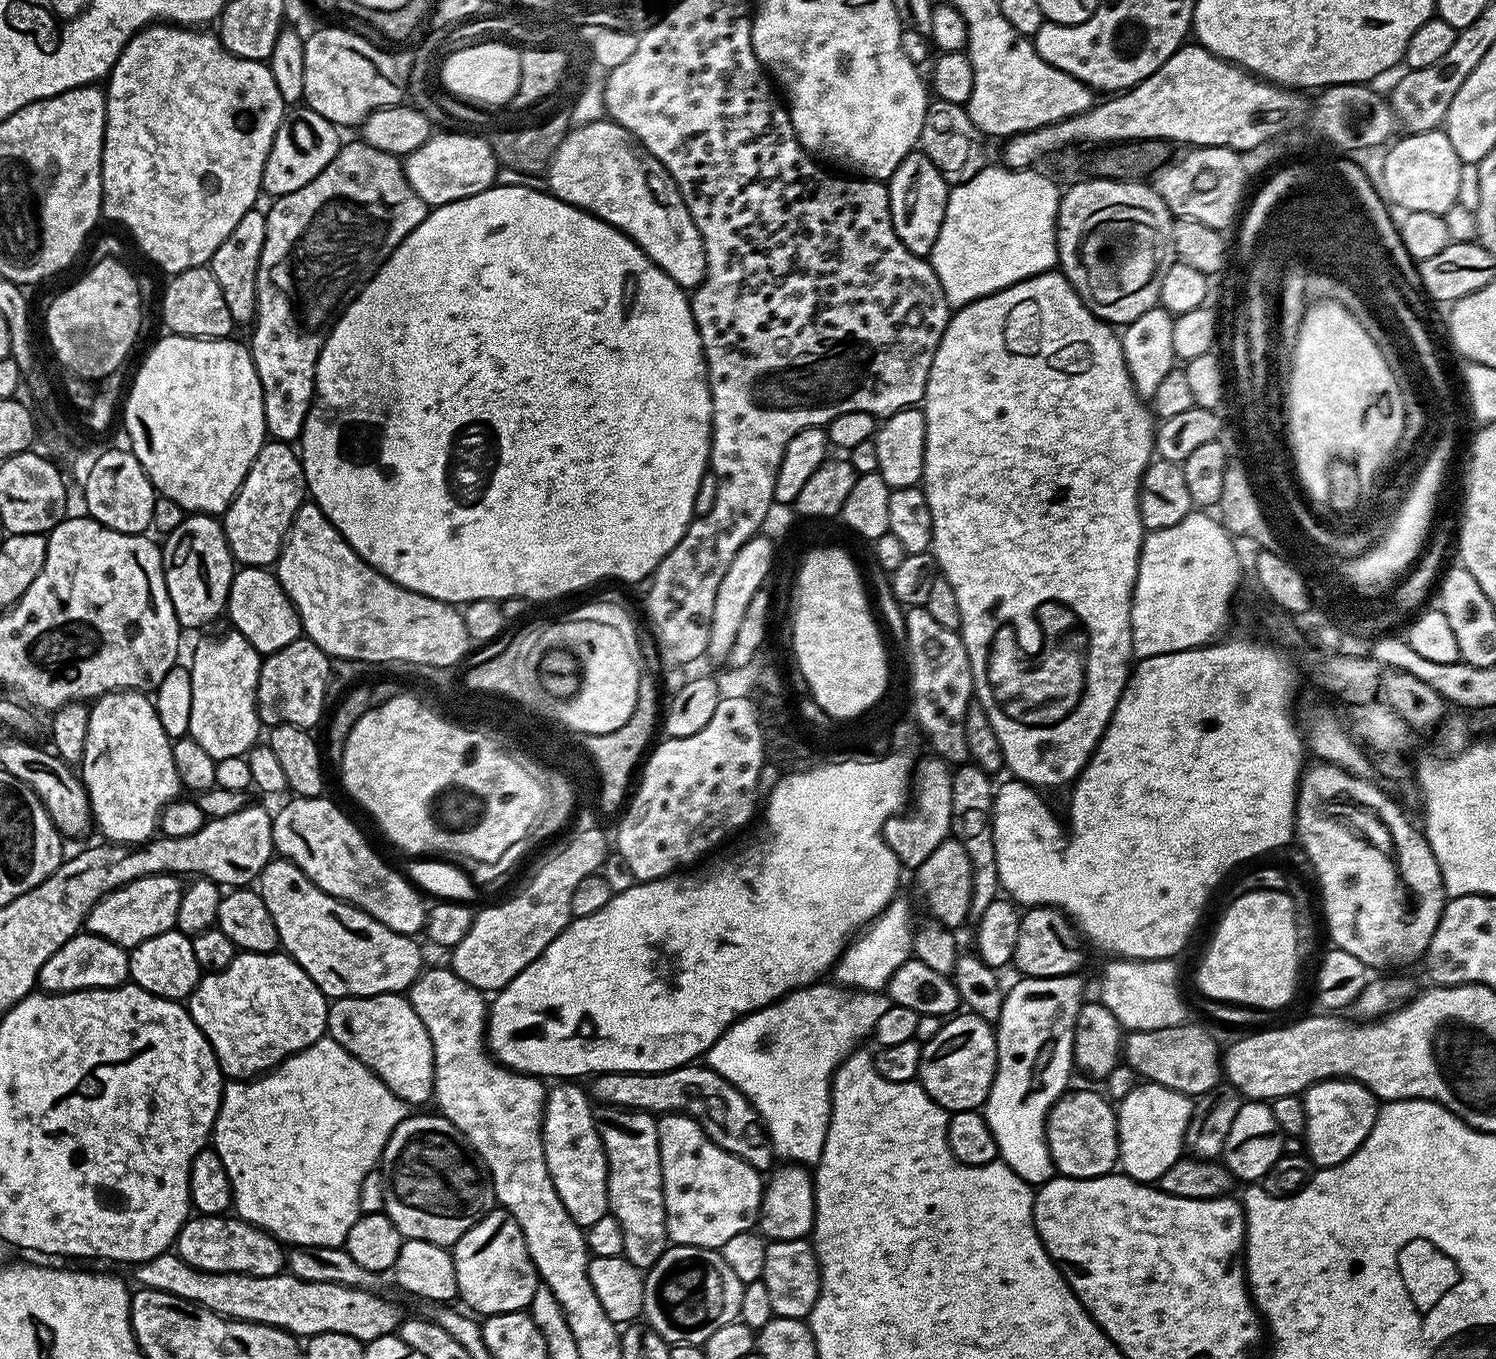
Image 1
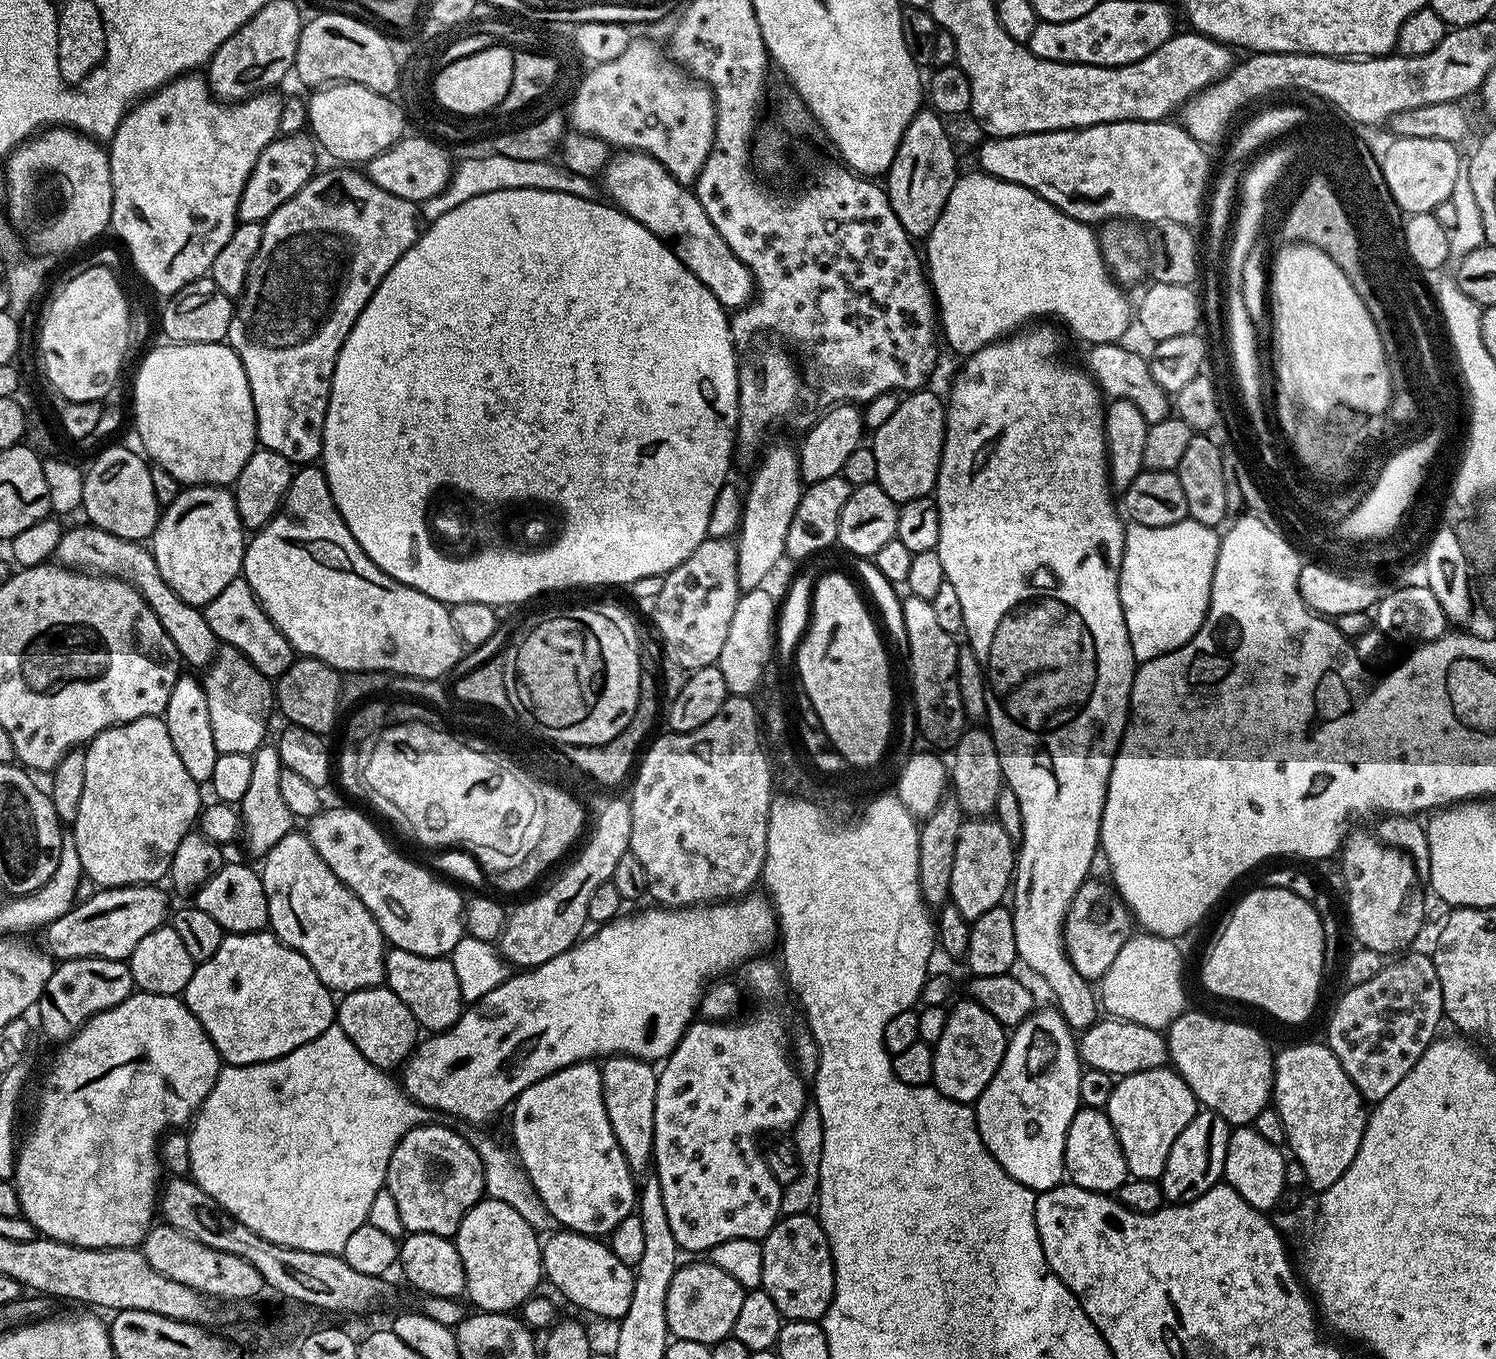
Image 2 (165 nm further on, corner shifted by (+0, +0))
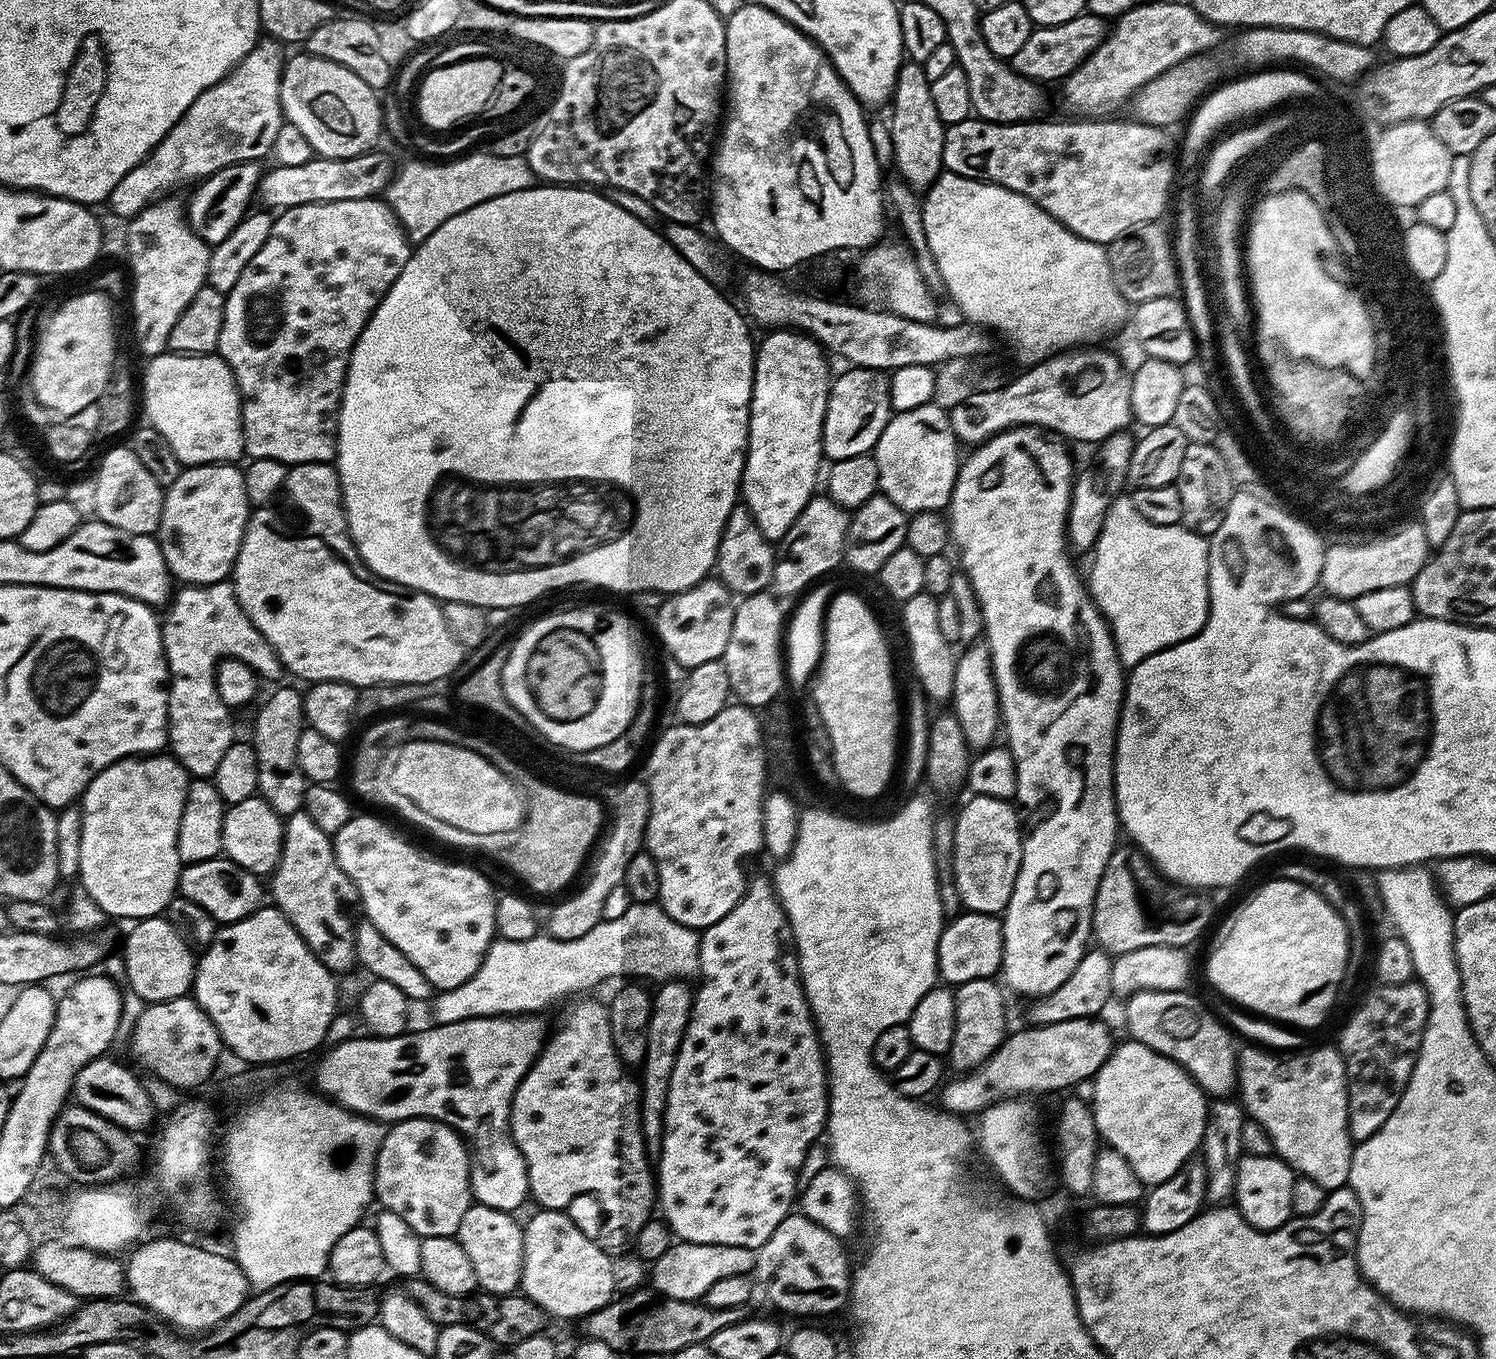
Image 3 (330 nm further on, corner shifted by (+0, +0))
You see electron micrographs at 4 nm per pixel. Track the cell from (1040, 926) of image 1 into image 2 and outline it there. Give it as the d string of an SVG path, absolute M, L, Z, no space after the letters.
M1089 878L1074 894L1064 919L1064 949L1078 974L1089 982L1099 981L1110 970L1118 950L1134 932L1134 917L1111 883Z

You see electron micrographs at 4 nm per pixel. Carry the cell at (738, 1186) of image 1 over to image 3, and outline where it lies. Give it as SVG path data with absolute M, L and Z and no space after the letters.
M756 876L747 881L742 898L738 902L738 906L734 906L734 910L730 910L730 914L726 914L726 918L718 918L718 922L714 922L714 926L703 929L700 937L700 989L697 987L694 992L692 1001L692 1017L688 1019L686 1026L686 1034L682 1038L682 1046L678 1050L678 1058L674 1062L674 1074L670 1074L670 1090L666 1098L666 1110L664 1111L664 1137L662 1138L662 1150L658 1157L658 1167L654 1172L654 1179L658 1185L658 1208L662 1213L662 1219L668 1225L673 1237L677 1241L686 1244L717 1244L718 1246L746 1246L747 1248L759 1249L766 1242L766 1238L770 1238L770 1234L774 1234L774 1230L778 1230L778 1226L793 1211L794 1201L798 1196L798 1184L796 1188L796 1179L800 1176L800 1167L804 1164L804 1155L812 1148L812 1143L816 1139L821 1139L822 1133L825 1131L828 1122L828 1070L824 1063L824 1054L820 1046L820 1037L816 1031L816 1022L812 1018L812 1008L808 1004L808 999L804 993L804 984L800 981L800 963L796 957L796 949L792 943L792 931L790 930L790 922L784 913L782 902L776 893L776 885L771 879L768 880L764 876Z

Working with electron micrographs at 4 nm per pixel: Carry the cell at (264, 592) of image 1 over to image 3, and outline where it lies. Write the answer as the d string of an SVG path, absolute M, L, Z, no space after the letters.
M231 579L219 580L217 584L189 584L177 587L164 614L160 633L170 677L167 727L170 752L184 765L189 777L212 778L215 777L218 762L222 762L222 754L226 754L226 750L234 742L232 720L228 717L231 716L230 710L220 701L216 689L217 663L221 660L241 660L243 664L254 669L257 677L265 681L278 679L280 672L285 671L285 666L278 658L274 646L270 646L270 642L262 638L254 622L250 622L250 618L242 610Z

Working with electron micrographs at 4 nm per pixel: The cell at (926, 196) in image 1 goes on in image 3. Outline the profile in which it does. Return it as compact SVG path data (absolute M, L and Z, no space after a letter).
M904 62L896 79L896 91L892 94L890 109L890 127L892 132L892 154L894 168L897 168L899 179L917 190L926 190L939 178L944 168L942 142L944 141L945 124L934 110L934 98L930 98L932 81L926 78L923 63Z

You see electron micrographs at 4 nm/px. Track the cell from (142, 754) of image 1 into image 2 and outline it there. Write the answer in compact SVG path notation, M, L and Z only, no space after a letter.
M147 716L138 718L134 722L119 724L113 728L107 728L89 740L83 749L86 758L86 782L82 789L82 803L78 806L78 818L70 825L70 834L78 846L78 858L82 858L85 876L89 876L100 888L125 888L135 884L159 885L168 875L168 867L174 858L174 850L178 850L178 842L187 832L193 831L198 817L202 811L200 804L201 785L182 766L182 758L178 758L178 750L174 750L174 742L170 742L170 730L166 730L163 719L159 716Z

